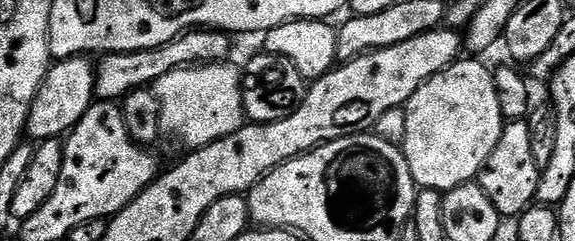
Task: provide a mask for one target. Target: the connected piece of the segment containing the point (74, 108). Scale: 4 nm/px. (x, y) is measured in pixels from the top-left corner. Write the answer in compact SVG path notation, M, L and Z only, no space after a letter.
M85 56L64 57L55 60L46 73L46 78L34 96L30 114L26 120L25 132L34 136L35 142L53 141L69 134L71 129L84 119L84 115L95 104L94 65Z

